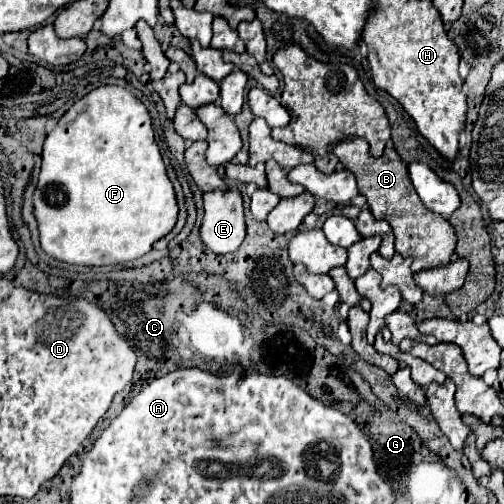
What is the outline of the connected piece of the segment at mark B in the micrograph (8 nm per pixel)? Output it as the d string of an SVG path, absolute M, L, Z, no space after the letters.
M351 138L339 142L333 152L339 156L339 162L355 174L359 182L359 192L367 198L369 210L375 214L375 218L385 218L391 224L395 232L395 250L403 256L413 258L413 272L437 264L447 264L451 260L451 254L455 252L457 244L455 230L443 216L423 206L411 184L407 164L401 160L395 148L385 148L381 158L373 158L369 154L369 144L365 142L365 138Z

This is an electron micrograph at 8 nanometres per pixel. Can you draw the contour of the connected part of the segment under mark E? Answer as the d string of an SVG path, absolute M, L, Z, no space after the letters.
M213 190L203 196L205 218L201 226L201 238L215 254L235 252L245 240L245 208L243 196L235 190Z

